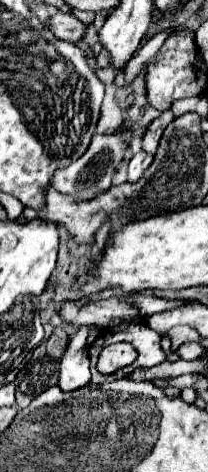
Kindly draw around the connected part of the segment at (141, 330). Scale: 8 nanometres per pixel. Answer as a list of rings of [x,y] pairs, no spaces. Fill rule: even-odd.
[[[123,323],[119,327],[111,327],[111,329],[105,329],[91,345],[89,345],[89,361],[91,361],[91,383],[95,385],[101,385],[105,381],[113,381],[113,379],[119,379],[115,375],[111,377],[101,377],[99,371],[95,369],[95,363],[97,363],[97,357],[99,357],[99,351],[111,343],[131,343],[139,357],[135,359],[135,363],[131,367],[125,367],[121,373],[121,377],[127,377],[131,371],[135,369],[141,369],[141,367],[155,367],[159,363],[163,363],[167,359],[167,355],[163,353],[159,341],[161,341],[161,335],[153,329],[149,329],[145,323],[139,323],[139,325],[131,325],[131,323]]]

